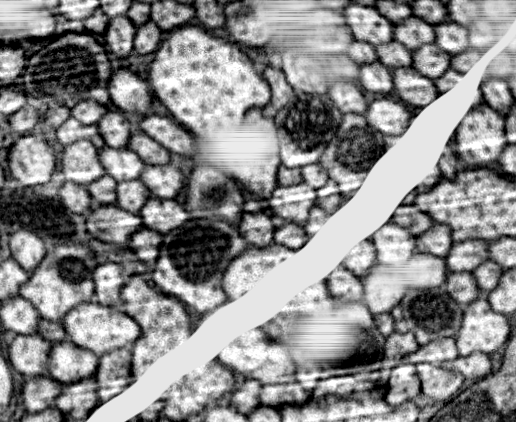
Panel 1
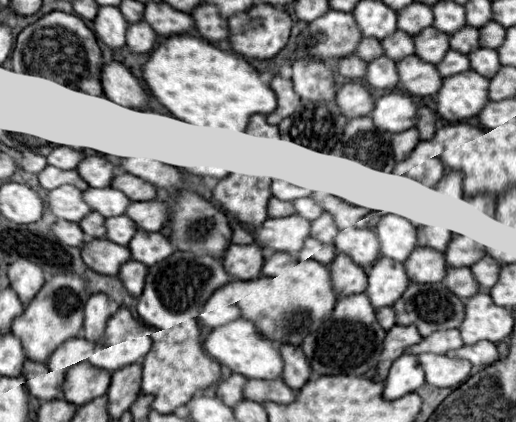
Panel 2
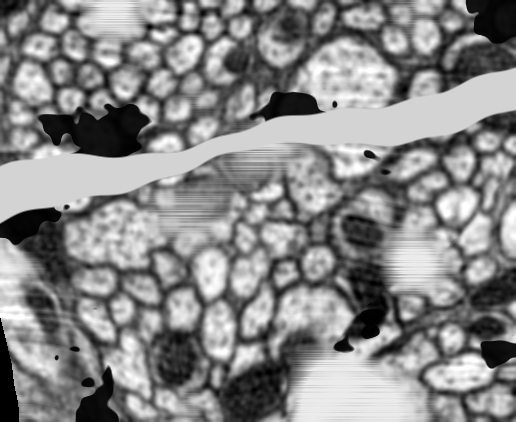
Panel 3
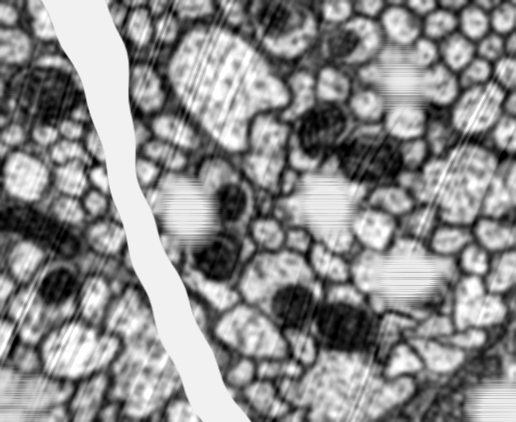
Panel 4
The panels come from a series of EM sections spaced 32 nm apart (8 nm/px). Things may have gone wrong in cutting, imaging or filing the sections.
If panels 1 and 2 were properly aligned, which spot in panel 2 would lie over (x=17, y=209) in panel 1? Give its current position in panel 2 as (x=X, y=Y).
(x=14, y=241)

